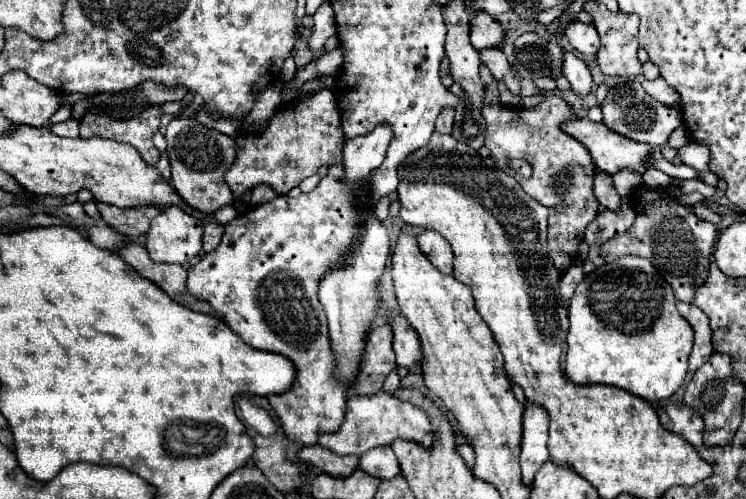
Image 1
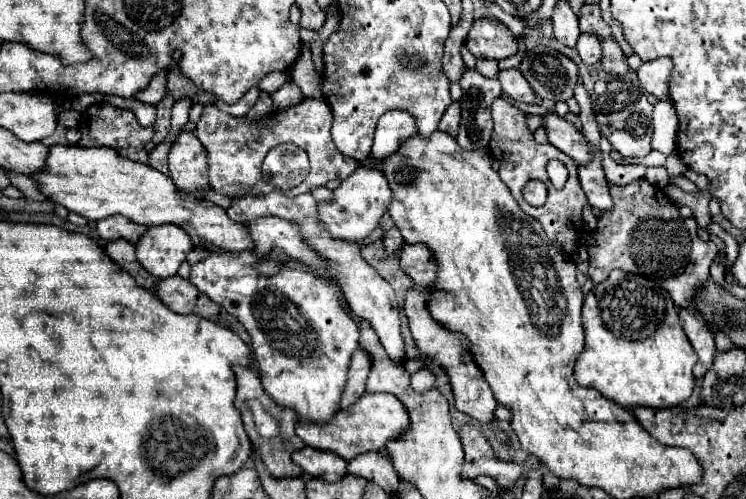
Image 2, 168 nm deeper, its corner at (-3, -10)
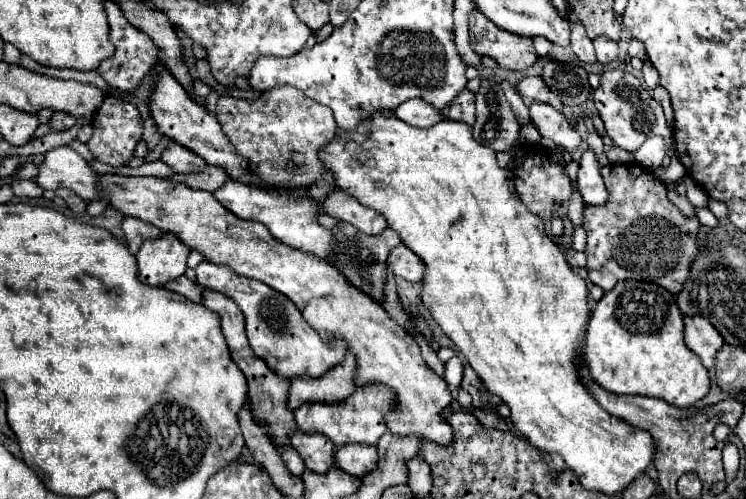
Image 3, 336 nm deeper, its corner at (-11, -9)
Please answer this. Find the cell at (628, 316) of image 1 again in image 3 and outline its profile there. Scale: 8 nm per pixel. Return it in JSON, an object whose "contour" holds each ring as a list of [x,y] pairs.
{"contour":[[[618,281],[612,291],[604,293],[604,297],[596,303],[596,309],[592,311],[592,319],[586,331],[584,355],[590,377],[602,389],[616,395],[658,397],[676,407],[692,407],[710,389],[708,371],[704,369],[704,365],[700,365],[696,353],[692,353],[684,343],[684,321],[676,297],[668,293],[664,287],[648,281]]]}

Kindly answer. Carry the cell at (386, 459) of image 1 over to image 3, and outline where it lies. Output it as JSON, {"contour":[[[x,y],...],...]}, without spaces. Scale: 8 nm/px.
{"contour":[[[344,445],[344,449],[336,449],[336,465],[346,473],[364,477],[364,461],[378,461],[376,447]]]}

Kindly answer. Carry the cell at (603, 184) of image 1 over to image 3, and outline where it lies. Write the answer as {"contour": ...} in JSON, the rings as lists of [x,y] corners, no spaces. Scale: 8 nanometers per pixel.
{"contour":[[[586,149],[580,159],[580,171],[576,183],[586,205],[604,205],[608,201],[608,189],[600,175],[598,157],[590,149]]]}

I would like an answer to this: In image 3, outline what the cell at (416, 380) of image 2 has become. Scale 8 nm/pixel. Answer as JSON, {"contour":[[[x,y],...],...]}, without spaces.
{"contour":[[[452,357],[444,367],[444,381],[452,389],[458,389],[460,379],[462,379],[462,361],[460,361],[460,357]]]}

